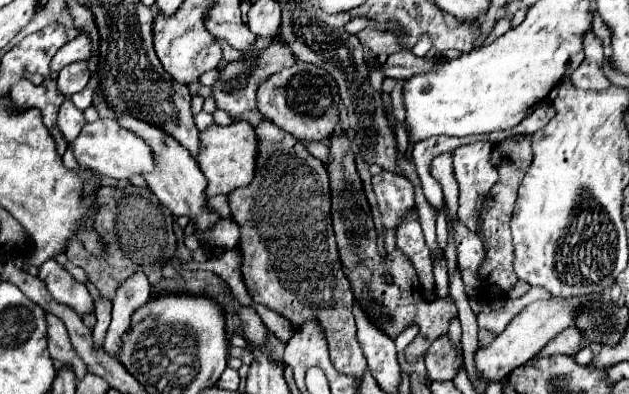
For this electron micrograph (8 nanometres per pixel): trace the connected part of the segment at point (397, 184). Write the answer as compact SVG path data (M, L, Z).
M383 170L381 174L373 176L373 190L377 196L379 210L383 214L383 226L387 228L385 250L389 252L395 248L395 226L401 222L403 214L415 206L413 186L405 176Z

